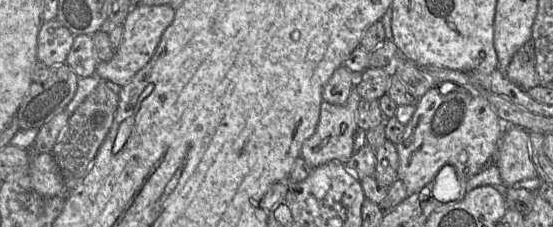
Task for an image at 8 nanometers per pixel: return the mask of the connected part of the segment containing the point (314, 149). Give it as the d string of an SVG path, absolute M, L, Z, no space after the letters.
M356 77L352 91L344 105L333 105L325 101L321 103L316 130L303 142L301 147L300 156L305 159L311 168L317 168L330 161L338 161L346 164L354 153L353 136L358 127L357 109L361 99L355 87Z

